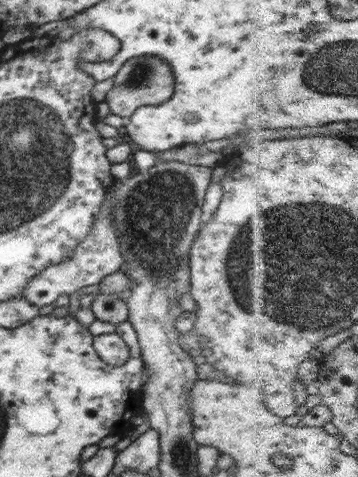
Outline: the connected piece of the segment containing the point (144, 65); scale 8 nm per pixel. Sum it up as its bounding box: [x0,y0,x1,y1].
[104,54,174,117]

